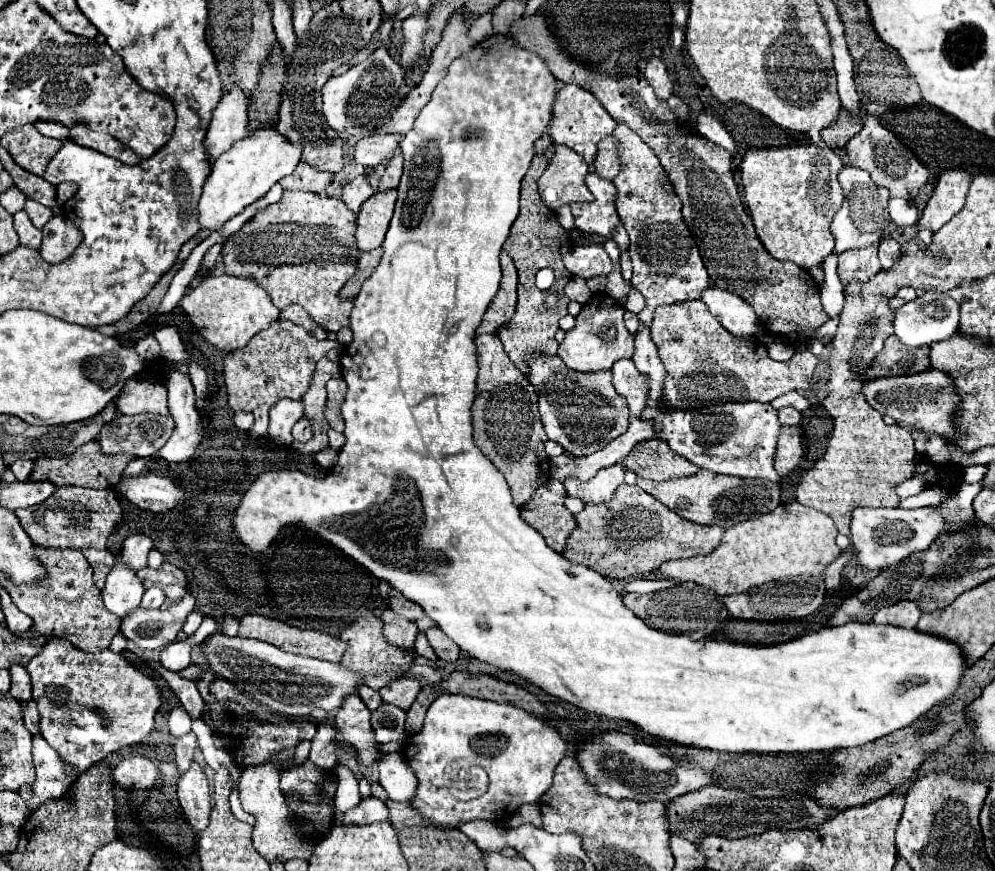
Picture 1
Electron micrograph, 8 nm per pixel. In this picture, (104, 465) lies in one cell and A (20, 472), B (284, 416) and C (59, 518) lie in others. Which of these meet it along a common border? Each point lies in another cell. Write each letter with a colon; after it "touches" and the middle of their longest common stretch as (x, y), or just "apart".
A: touches (31, 470)
B: apart
C: touches (84, 487)

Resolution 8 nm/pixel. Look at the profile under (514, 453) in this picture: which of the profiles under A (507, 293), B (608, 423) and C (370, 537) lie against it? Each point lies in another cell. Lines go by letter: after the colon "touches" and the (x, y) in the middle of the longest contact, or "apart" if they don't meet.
A: touches (486, 333)
B: touches (537, 407)
C: touches (473, 429)

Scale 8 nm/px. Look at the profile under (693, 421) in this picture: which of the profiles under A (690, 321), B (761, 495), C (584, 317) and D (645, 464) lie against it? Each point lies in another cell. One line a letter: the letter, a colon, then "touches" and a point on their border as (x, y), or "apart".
A: touches (683, 408)
B: touches (740, 476)
C: touches (633, 345)
D: touches (678, 453)

